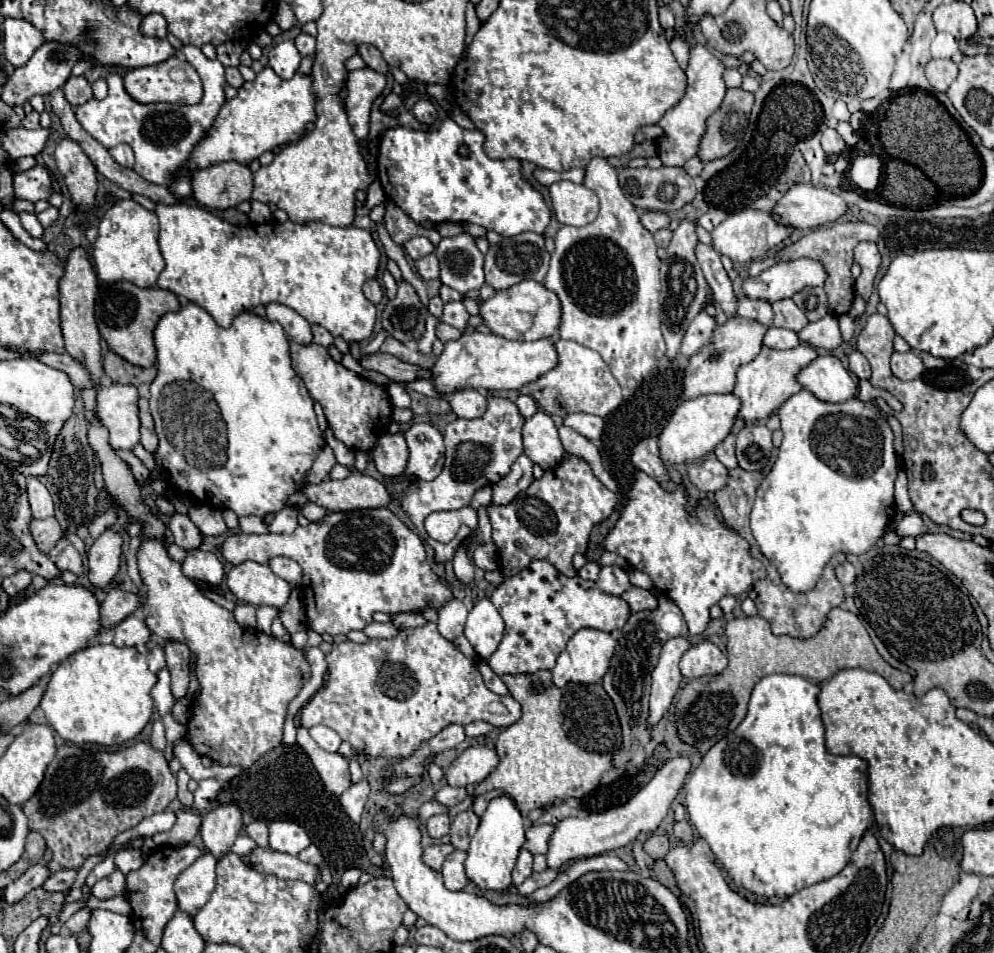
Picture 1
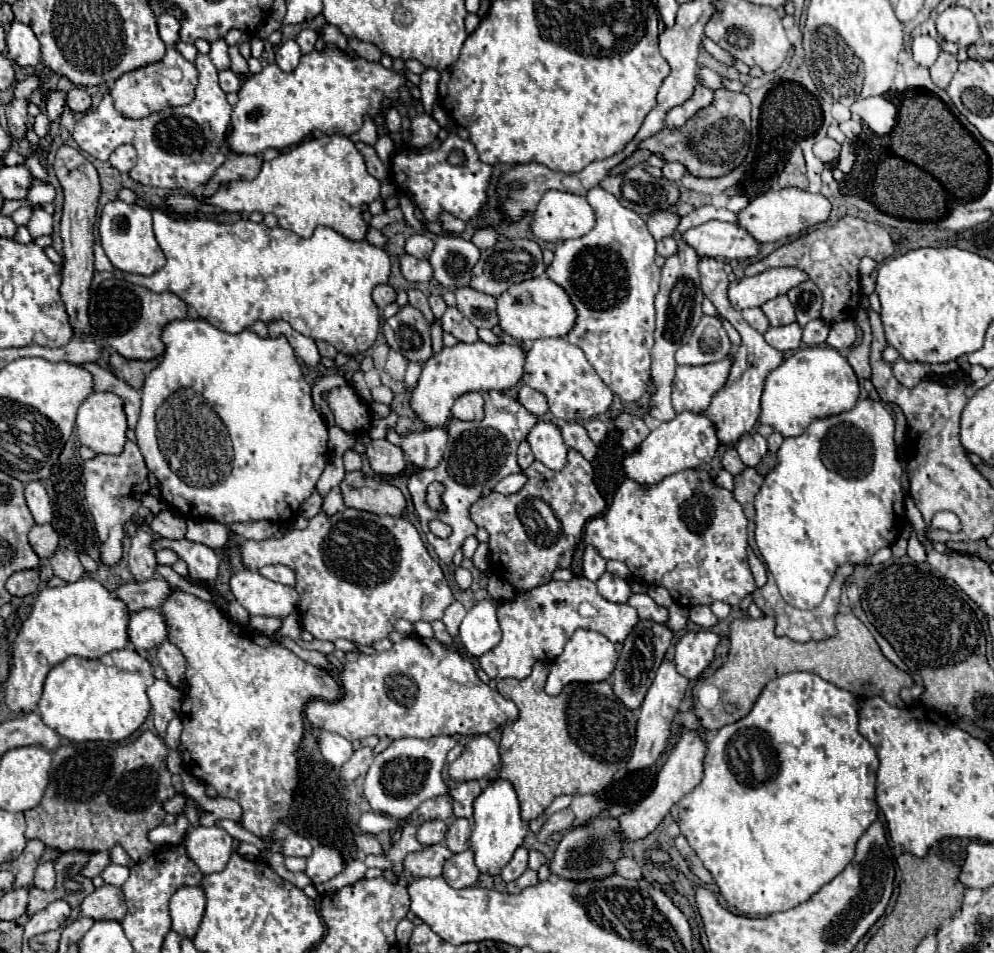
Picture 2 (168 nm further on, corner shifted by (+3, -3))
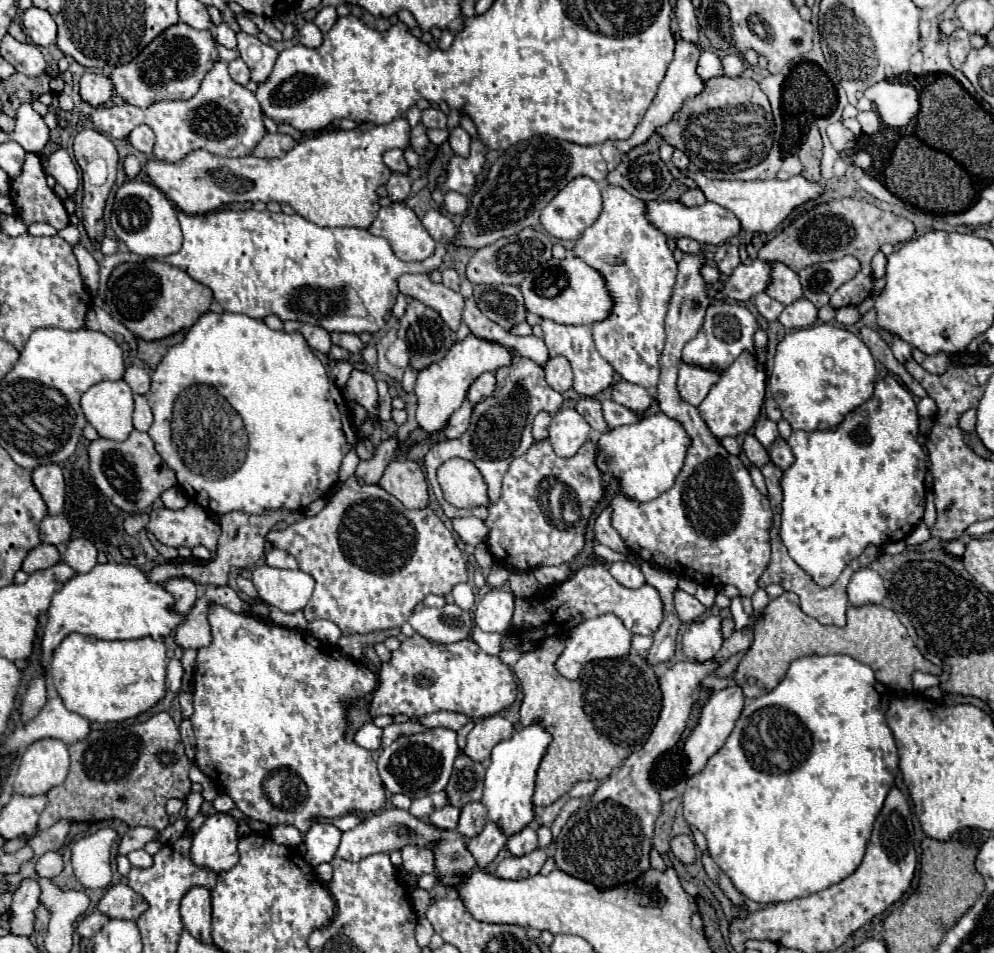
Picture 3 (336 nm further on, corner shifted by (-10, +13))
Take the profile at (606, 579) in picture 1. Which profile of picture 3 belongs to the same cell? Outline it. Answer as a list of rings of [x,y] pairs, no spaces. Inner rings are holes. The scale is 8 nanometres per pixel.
[[[614,562],[610,566],[610,574],[626,588],[640,588],[646,584],[640,568],[630,564],[630,562]]]

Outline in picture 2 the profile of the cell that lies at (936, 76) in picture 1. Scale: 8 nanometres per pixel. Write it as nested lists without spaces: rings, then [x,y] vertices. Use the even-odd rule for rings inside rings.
[[[941,52],[939,58],[937,58],[937,62],[929,68],[931,70],[931,80],[939,88],[947,88],[949,82],[951,82],[951,78],[953,78],[953,74],[957,72],[957,66],[959,66],[959,62],[957,62],[955,56],[951,56],[947,52]]]

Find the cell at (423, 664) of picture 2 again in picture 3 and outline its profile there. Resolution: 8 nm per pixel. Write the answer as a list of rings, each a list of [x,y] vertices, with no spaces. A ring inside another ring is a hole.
[[[414,634],[392,652],[392,660],[382,664],[378,674],[378,688],[370,702],[370,714],[406,714],[422,718],[432,712],[450,710],[460,712],[472,720],[494,716],[508,708],[516,698],[516,682],[510,668],[498,658],[480,650],[472,640],[460,644],[432,644]]]

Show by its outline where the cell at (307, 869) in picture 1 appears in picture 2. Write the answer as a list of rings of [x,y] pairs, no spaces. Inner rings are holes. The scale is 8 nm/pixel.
[[[317,846],[313,848],[313,854],[307,858],[305,874],[313,880],[313,884],[321,884],[339,874],[341,870],[343,870],[341,854],[327,846]]]

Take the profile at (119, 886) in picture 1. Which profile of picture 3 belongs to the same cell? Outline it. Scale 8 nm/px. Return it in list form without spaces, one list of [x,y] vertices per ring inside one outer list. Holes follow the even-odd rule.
[[[124,882],[108,888],[104,898],[98,902],[98,912],[106,914],[108,918],[120,918],[120,920],[132,920],[132,922],[136,922],[146,908],[148,904],[144,896],[128,888],[128,884]]]

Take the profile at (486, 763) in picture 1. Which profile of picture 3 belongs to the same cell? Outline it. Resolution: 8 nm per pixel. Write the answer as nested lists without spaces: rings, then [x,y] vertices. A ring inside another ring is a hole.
[[[500,714],[482,718],[474,724],[472,732],[468,734],[468,742],[464,748],[464,754],[470,756],[476,762],[486,764],[488,756],[492,752],[492,748],[500,742],[500,740],[508,740],[508,736],[512,736],[512,724],[502,718]]]

